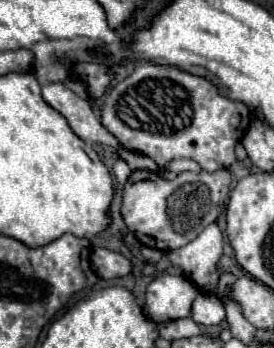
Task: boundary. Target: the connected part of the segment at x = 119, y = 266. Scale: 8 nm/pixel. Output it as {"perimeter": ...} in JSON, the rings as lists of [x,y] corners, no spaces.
{"perimeter":[[[94,247],[90,261],[92,261],[92,267],[96,269],[96,273],[108,281],[128,275],[132,271],[132,263],[122,253],[110,251],[106,247]]]}

